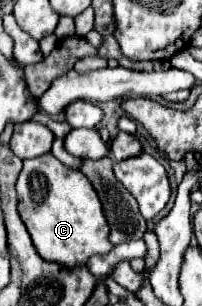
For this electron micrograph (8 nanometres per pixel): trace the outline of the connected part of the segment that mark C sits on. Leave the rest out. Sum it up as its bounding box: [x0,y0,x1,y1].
[16,153,112,268]

